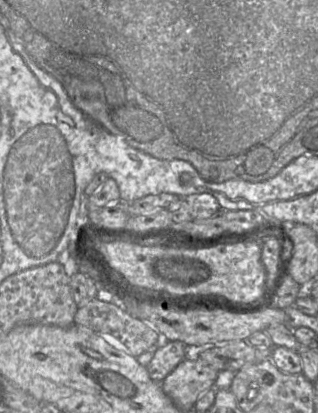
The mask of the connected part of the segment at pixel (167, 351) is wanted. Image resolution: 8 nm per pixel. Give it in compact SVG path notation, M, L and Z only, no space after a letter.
M168 342L157 349L147 365L152 380L161 383L183 360L186 359L187 346L182 342Z

